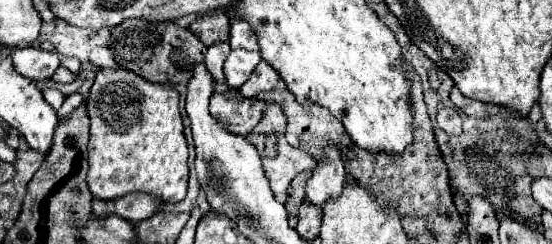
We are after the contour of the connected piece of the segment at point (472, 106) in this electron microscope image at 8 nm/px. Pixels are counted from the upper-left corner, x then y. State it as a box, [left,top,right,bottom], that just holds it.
[449,86,503,118]

